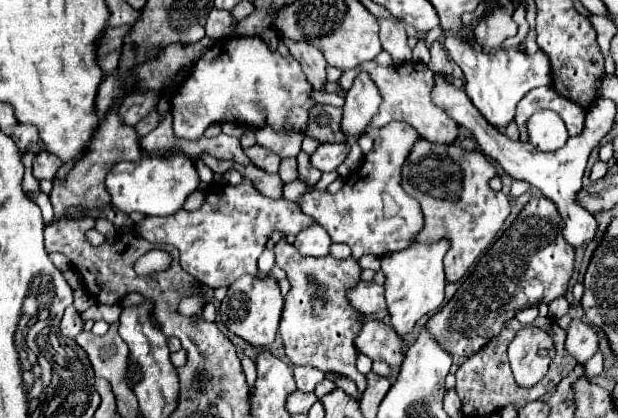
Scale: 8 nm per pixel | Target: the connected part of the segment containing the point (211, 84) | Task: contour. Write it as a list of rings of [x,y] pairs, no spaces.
[[[230,36],[222,38],[218,44],[204,52],[202,60],[194,64],[192,74],[182,82],[182,88],[178,88],[178,94],[172,98],[174,136],[198,140],[212,122],[238,122],[256,128],[270,126],[278,134],[306,134],[306,122],[310,120],[310,110],[314,108],[314,104],[316,102],[312,98],[312,86],[306,74],[302,74],[302,66],[298,66],[292,54],[282,56],[280,52],[270,50],[260,36]]]

